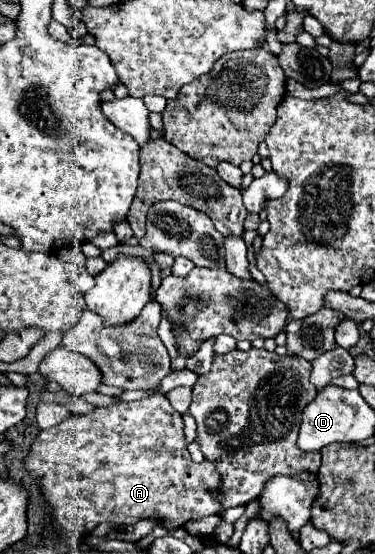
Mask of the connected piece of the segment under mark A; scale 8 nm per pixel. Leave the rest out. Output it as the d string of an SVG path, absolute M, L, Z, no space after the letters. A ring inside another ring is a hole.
M165 395L97 407L89 415L73 415L63 423L41 431L25 457L25 471L39 483L45 505L51 507L57 523L65 532L75 535L89 533L103 521L133 525L139 519L151 517L157 517L161 527L173 531L189 519L201 519L219 511L219 501L215 501L215 485L219 485L215 465L209 465L209 461L203 461L201 465L191 461L185 447L181 413L171 407Z

